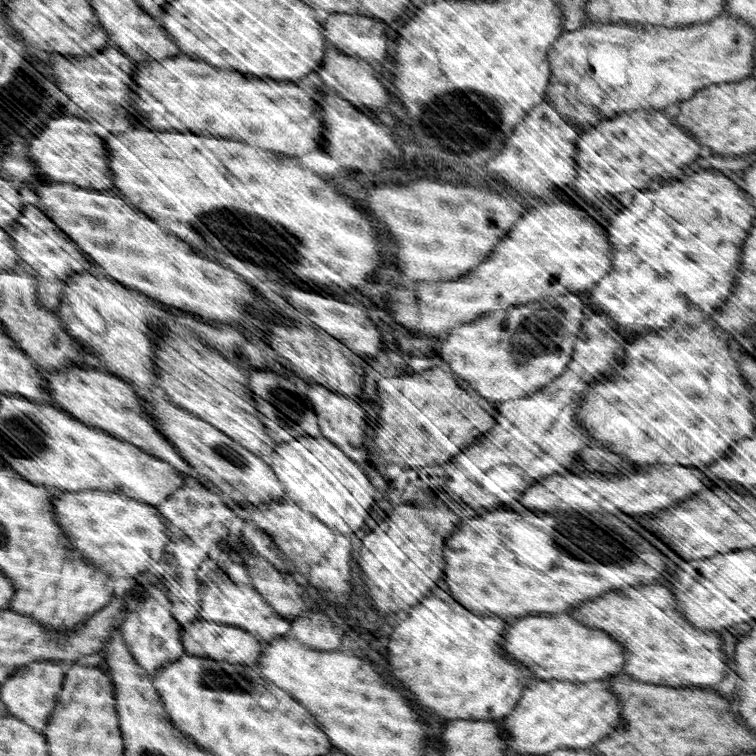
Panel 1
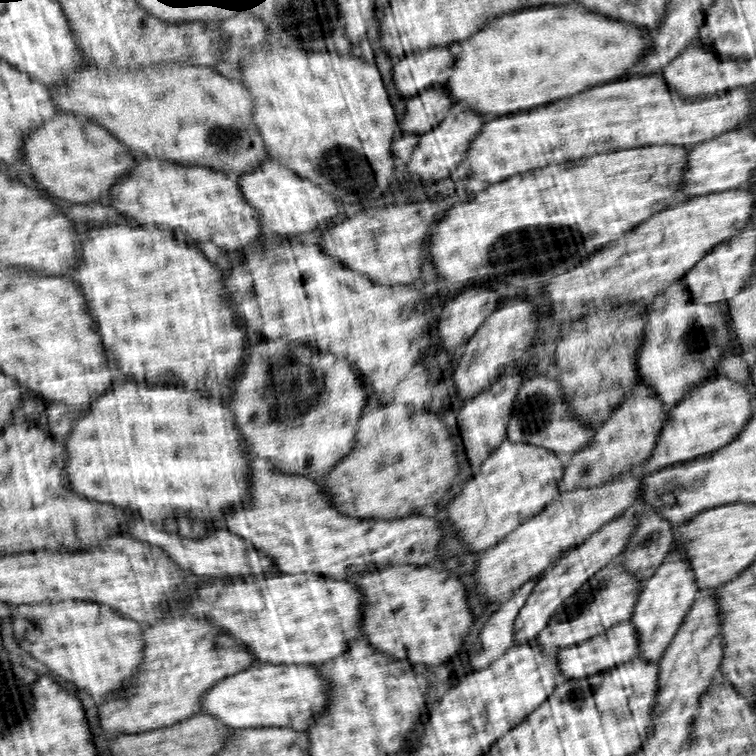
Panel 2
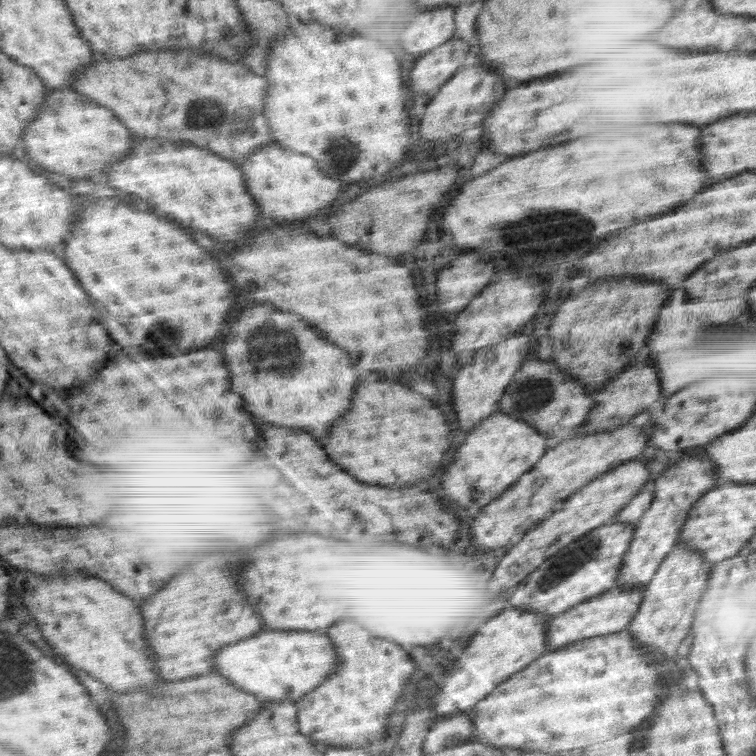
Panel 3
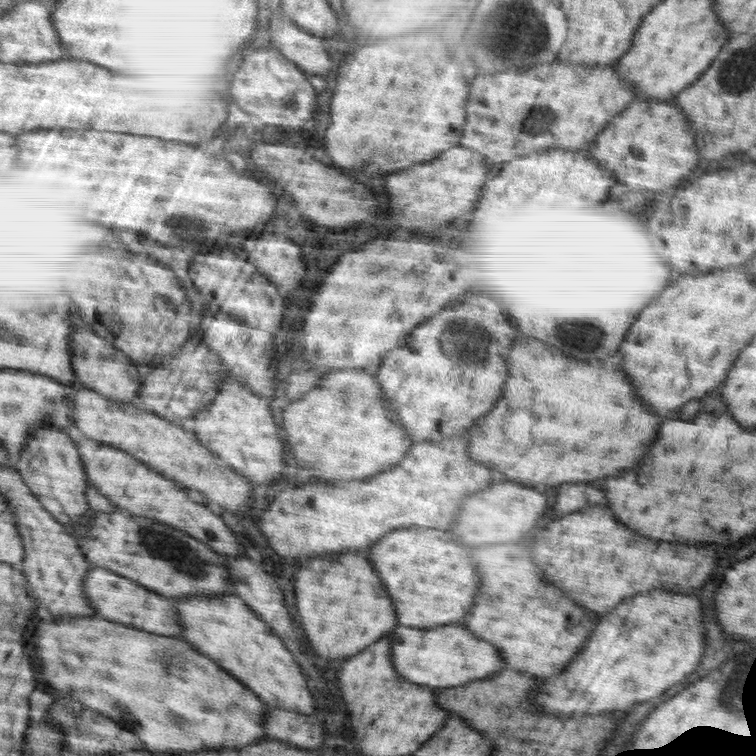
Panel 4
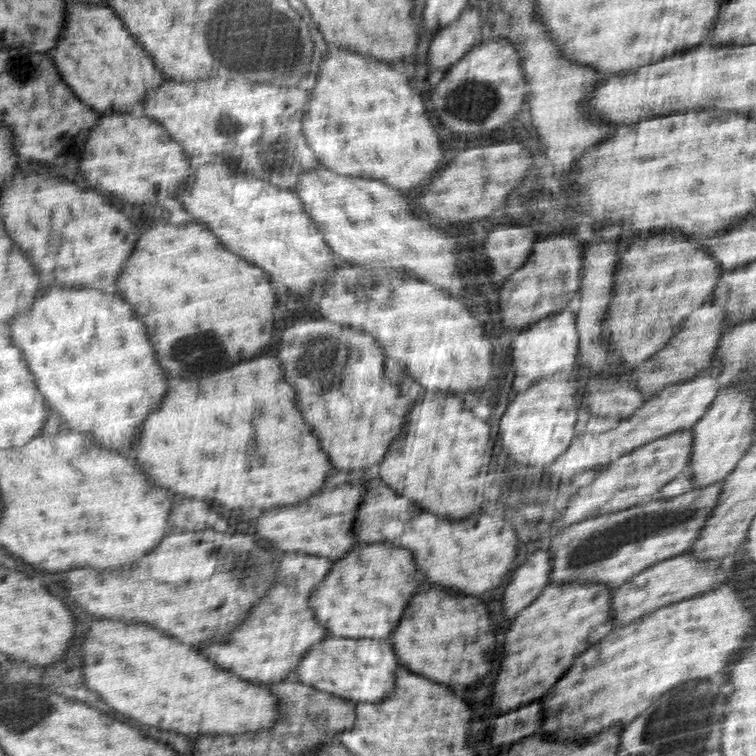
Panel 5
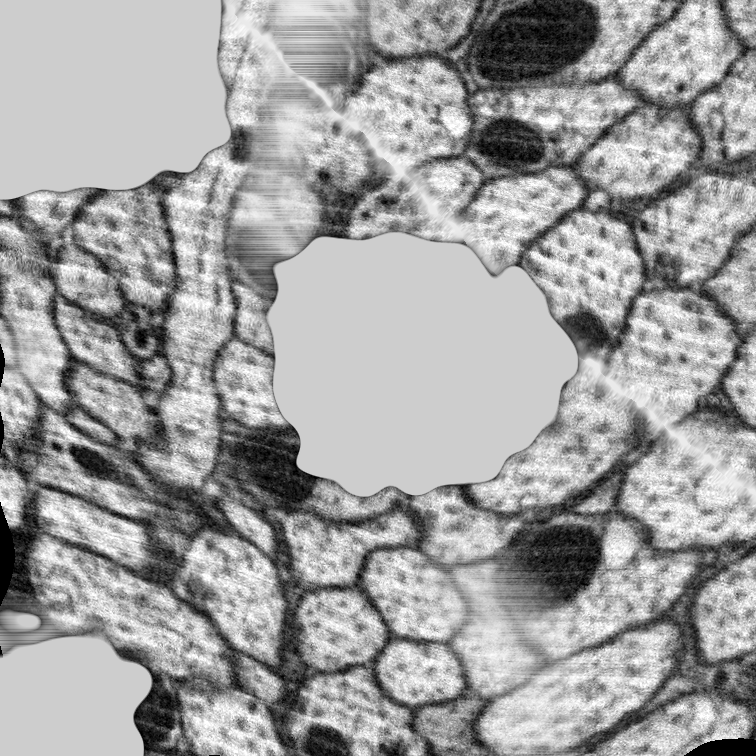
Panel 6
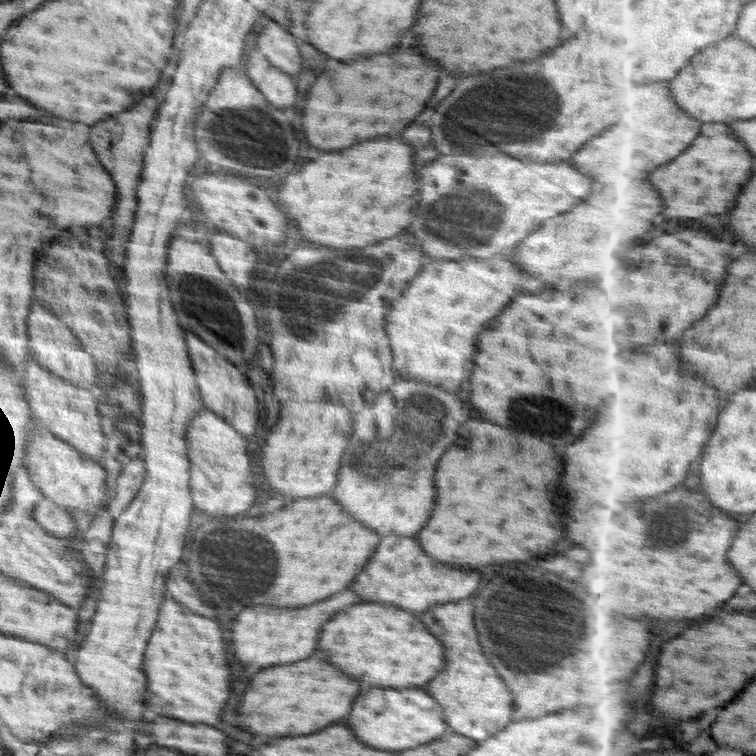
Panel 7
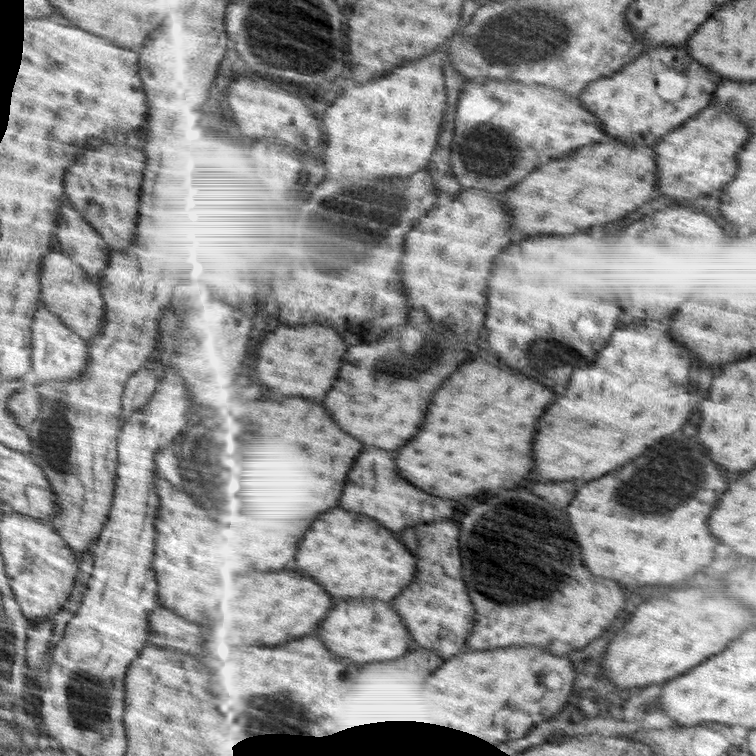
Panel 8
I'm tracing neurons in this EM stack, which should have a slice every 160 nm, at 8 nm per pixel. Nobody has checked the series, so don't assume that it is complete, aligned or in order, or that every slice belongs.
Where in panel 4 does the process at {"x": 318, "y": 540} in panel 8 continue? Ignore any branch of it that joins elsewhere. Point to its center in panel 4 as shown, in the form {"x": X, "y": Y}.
{"x": 431, "y": 576}

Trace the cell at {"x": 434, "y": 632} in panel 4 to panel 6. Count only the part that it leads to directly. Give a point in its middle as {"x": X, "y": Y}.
{"x": 414, "y": 673}

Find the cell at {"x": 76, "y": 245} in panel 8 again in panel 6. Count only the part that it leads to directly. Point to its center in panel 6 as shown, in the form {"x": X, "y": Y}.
{"x": 82, "y": 279}

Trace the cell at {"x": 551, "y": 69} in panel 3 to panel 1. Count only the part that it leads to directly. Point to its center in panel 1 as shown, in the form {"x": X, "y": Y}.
{"x": 244, "y": 22}

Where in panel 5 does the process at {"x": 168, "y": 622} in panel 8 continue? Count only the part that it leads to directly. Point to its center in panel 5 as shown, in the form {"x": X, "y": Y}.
{"x": 509, "y": 726}

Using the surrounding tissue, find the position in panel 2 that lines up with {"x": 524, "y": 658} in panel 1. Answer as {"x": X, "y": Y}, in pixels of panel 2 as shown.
{"x": 263, "y": 699}

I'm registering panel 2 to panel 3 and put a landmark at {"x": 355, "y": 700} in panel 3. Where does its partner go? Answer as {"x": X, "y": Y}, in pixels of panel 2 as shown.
{"x": 395, "y": 732}

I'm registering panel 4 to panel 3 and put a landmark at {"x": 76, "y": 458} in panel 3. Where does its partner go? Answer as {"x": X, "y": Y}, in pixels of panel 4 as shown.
{"x": 673, "y": 454}

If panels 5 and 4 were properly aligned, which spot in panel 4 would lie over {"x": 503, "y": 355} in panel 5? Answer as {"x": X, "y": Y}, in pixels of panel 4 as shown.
{"x": 261, "y": 347}

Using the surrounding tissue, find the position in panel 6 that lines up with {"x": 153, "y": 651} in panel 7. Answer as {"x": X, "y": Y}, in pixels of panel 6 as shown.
{"x": 187, "y": 557}

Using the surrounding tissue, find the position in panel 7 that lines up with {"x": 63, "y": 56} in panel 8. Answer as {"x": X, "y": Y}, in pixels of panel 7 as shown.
{"x": 9, "y": 139}

